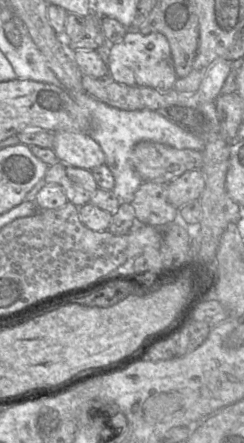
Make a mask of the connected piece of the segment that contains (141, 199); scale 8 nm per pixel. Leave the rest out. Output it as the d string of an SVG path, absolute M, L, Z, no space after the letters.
M142 182L131 202L136 222L156 228L165 227L178 220L178 209L166 198L166 185Z

